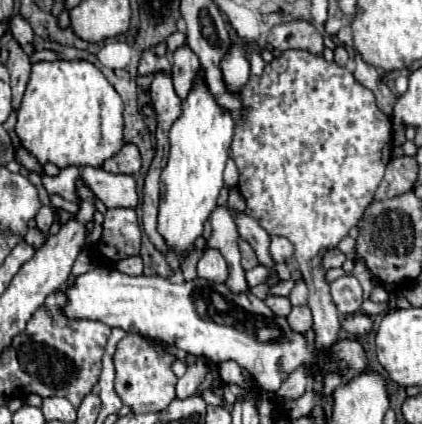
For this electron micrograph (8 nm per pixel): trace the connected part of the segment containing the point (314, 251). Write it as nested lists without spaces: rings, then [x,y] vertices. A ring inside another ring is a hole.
[[[287,50],[283,52],[279,58],[275,58],[271,64],[265,64],[265,70],[261,76],[251,76],[249,82],[243,86],[241,90],[241,100],[243,100],[243,116],[235,122],[235,136],[233,136],[233,160],[239,168],[239,174],[241,174],[241,186],[237,184],[239,192],[243,194],[245,202],[247,202],[247,210],[245,214],[255,218],[271,236],[285,236],[293,246],[295,246],[295,260],[297,260],[297,268],[301,270],[303,274],[303,282],[307,284],[309,288],[309,308],[313,312],[313,330],[315,330],[315,350],[325,354],[327,348],[339,338],[339,330],[341,330],[341,322],[339,322],[339,314],[337,314],[337,308],[331,300],[331,294],[329,294],[329,282],[325,280],[325,274],[327,270],[323,268],[321,264],[321,258],[331,250],[335,248],[351,230],[351,226],[355,226],[359,222],[359,218],[363,216],[365,208],[371,204],[373,200],[373,194],[379,186],[379,182],[383,180],[383,172],[385,172],[385,166],[389,164],[391,160],[391,118],[383,112],[379,112],[377,104],[375,104],[375,96],[371,90],[363,88],[361,84],[355,82],[353,74],[347,70],[347,68],[341,68],[337,66],[335,62],[325,62],[325,58],[319,58],[319,56],[311,56],[309,52],[305,50]]]

